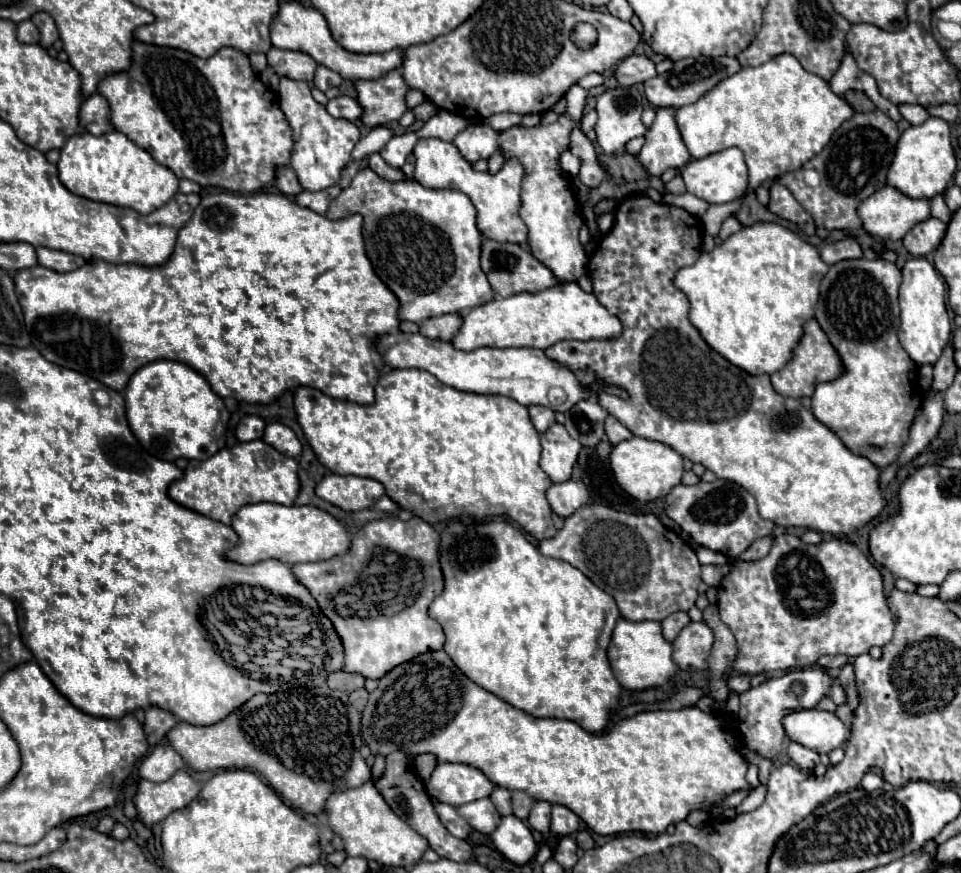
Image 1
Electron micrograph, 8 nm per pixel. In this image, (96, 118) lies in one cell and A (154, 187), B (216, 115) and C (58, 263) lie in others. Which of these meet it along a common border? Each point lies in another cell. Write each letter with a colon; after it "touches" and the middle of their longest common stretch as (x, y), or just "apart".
A: touches (99, 134)
B: touches (108, 106)
C: apart

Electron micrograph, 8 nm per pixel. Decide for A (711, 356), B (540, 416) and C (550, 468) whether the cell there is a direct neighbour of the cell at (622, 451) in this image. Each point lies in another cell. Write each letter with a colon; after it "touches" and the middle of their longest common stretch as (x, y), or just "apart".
A: touches (661, 442)
B: apart
C: apart

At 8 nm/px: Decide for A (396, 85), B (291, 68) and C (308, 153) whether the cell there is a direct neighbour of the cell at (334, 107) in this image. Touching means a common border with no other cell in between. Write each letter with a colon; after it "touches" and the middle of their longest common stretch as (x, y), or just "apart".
A: touches (359, 105)
B: apart
C: touches (337, 117)

